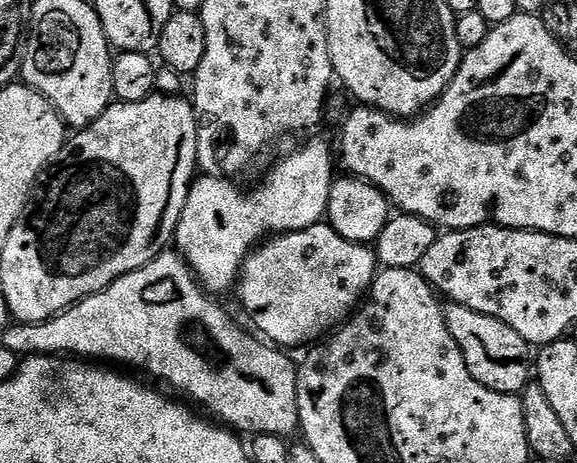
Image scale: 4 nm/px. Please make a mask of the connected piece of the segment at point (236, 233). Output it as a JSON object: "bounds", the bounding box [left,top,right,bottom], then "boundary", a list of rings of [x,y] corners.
{"bounds":[174,140,334,294],"boundary":[[[312,140],[309,144],[304,144],[300,149],[297,150],[293,156],[288,156],[285,160],[280,160],[272,168],[272,173],[257,186],[253,192],[243,192],[236,184],[231,184],[231,179],[225,178],[223,175],[215,174],[216,176],[204,176],[201,175],[199,178],[192,181],[192,187],[188,189],[188,197],[186,198],[186,206],[182,210],[182,218],[178,222],[176,227],[176,234],[174,237],[175,247],[178,249],[181,256],[187,260],[192,271],[196,274],[196,279],[213,294],[221,294],[228,287],[230,289],[237,283],[240,278],[241,268],[244,264],[244,260],[247,259],[250,253],[250,249],[253,246],[259,245],[265,238],[271,237],[273,234],[288,233],[304,231],[308,227],[313,227],[315,224],[321,223],[327,217],[328,210],[332,202],[332,186],[334,183],[334,175],[332,176],[332,160],[334,164],[334,148],[327,144],[324,140]]]}

